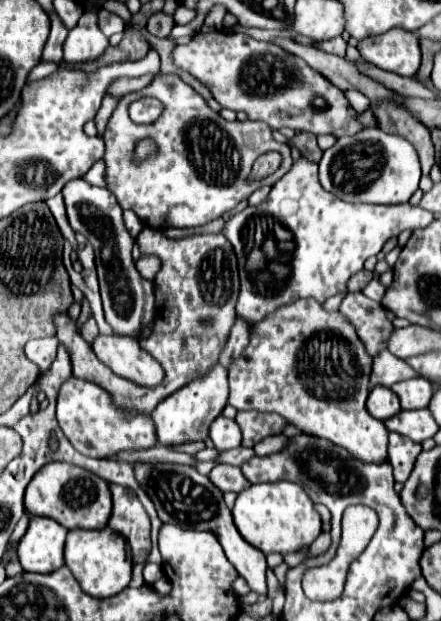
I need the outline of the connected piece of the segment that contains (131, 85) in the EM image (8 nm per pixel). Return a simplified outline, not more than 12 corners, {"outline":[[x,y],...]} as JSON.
{"outline":[[150,74],[140,78],[118,78],[106,94],[120,98],[128,92],[142,90],[152,80]]}

